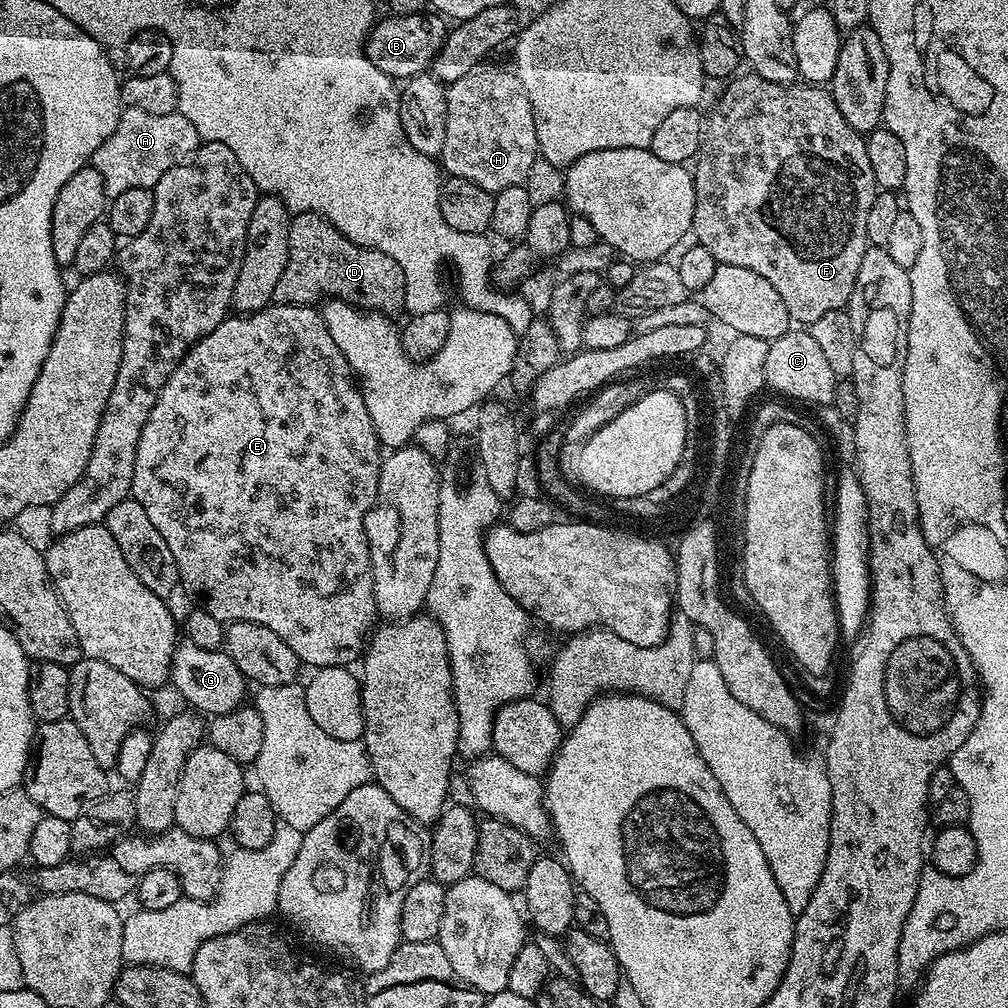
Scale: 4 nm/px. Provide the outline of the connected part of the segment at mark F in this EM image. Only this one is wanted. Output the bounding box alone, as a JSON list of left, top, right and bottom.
[691,74,878,326]

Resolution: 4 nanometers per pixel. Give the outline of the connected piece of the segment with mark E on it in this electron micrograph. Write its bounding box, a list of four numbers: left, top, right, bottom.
[130,304,382,669]

